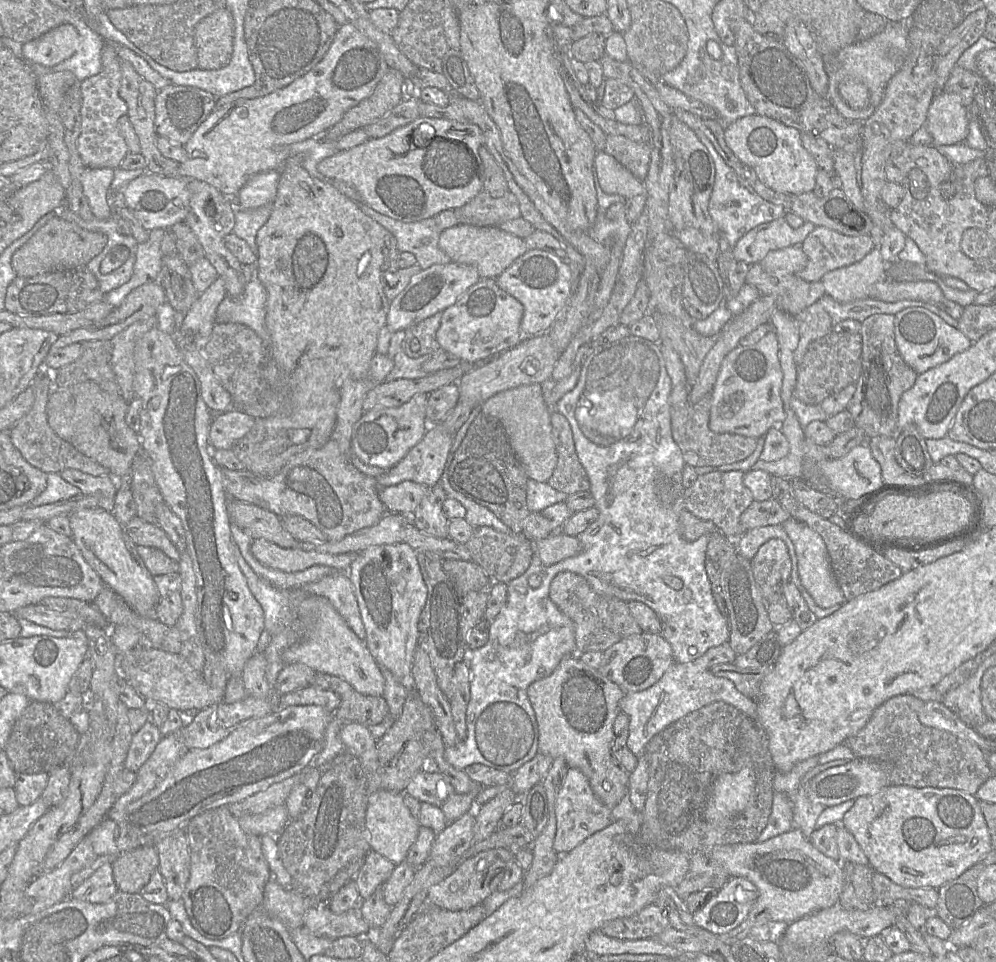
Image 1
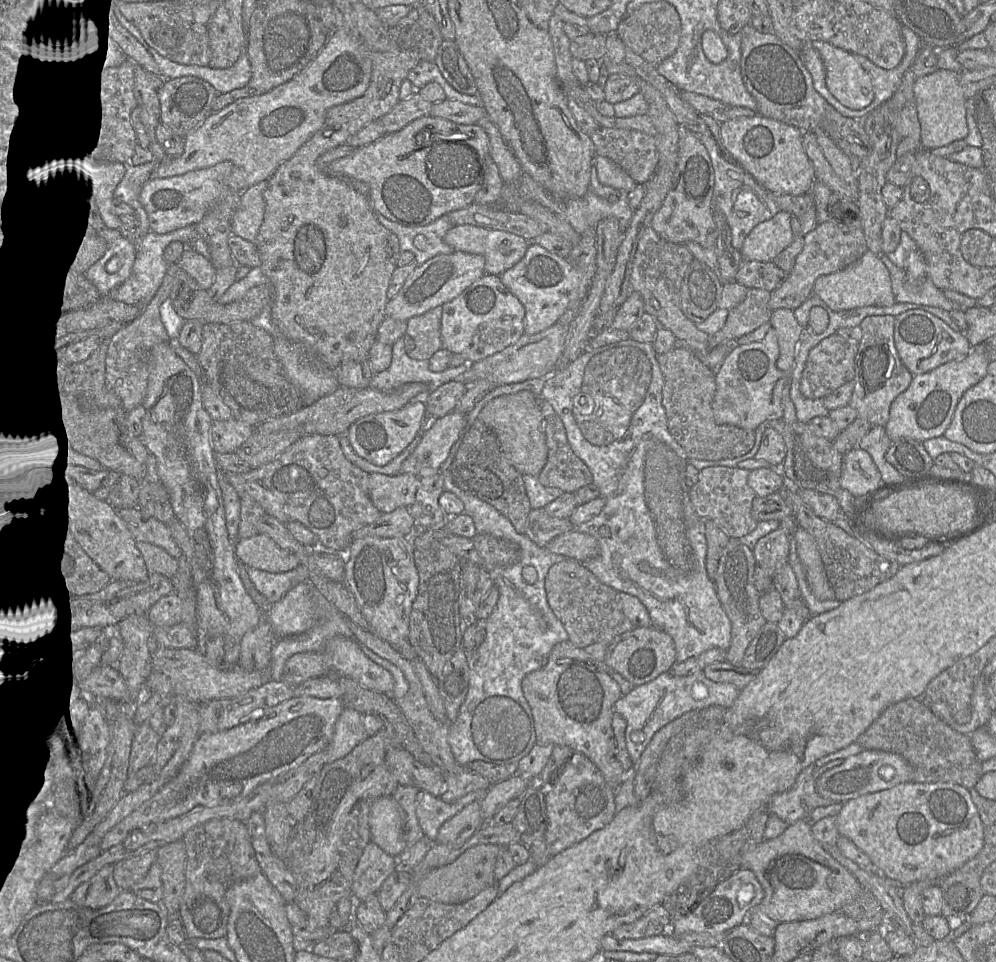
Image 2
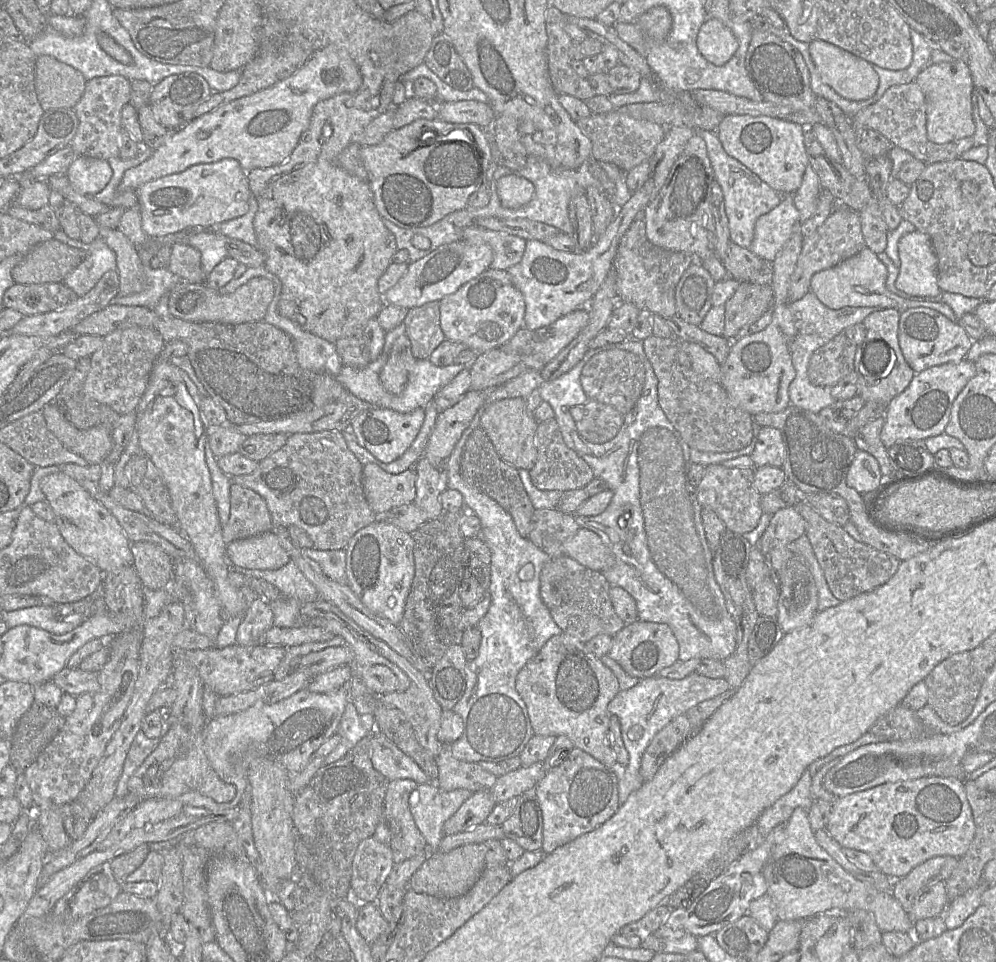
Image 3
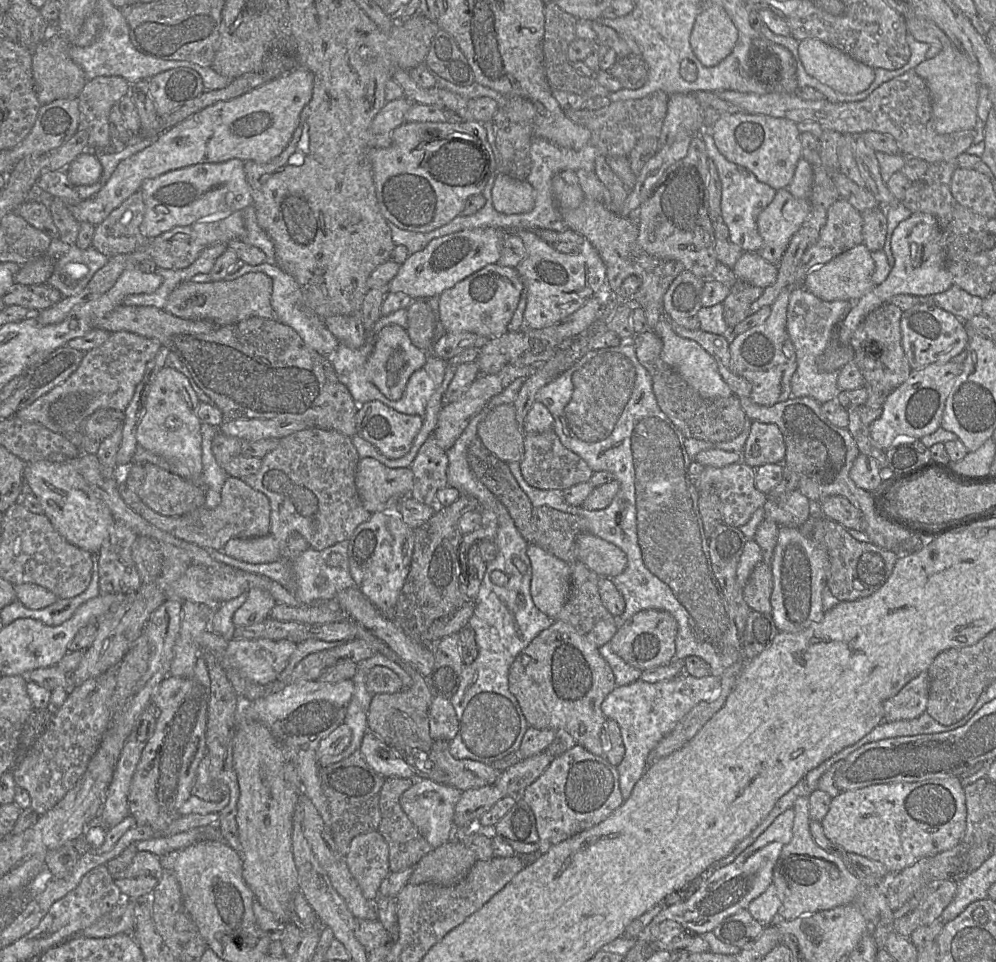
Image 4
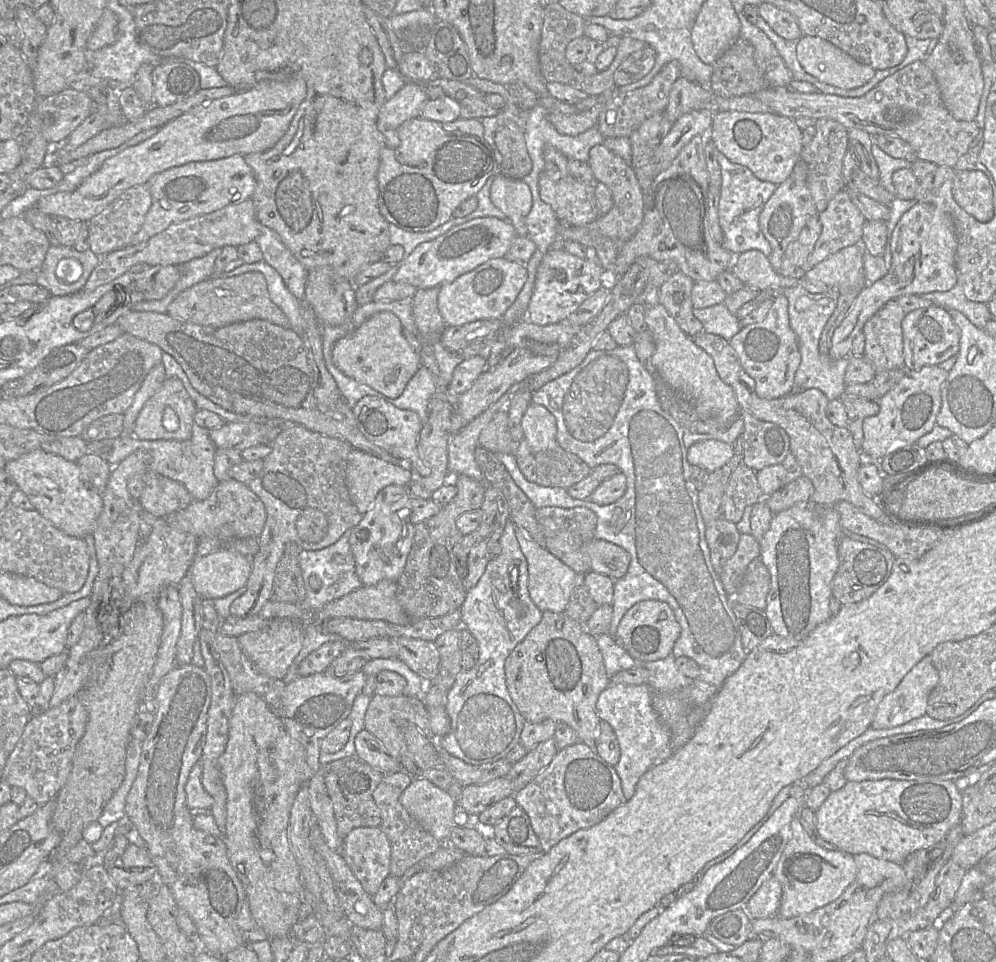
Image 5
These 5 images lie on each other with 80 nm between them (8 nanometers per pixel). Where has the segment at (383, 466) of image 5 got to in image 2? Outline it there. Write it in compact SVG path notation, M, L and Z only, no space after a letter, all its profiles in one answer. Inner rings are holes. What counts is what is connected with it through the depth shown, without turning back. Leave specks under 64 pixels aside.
M372 473L369 475L369 493L375 507L382 513L412 506L416 500L420 478L413 474L394 476Z

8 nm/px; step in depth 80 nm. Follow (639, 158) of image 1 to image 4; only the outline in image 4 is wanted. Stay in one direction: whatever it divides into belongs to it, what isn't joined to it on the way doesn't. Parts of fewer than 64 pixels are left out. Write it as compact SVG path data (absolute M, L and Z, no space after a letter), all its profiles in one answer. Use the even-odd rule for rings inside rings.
M656 91L644 98L611 101L600 109L567 109L565 114L573 122L586 127L590 131L590 144L597 148L600 155L626 156L630 154L641 138L658 138L667 112L669 95Z

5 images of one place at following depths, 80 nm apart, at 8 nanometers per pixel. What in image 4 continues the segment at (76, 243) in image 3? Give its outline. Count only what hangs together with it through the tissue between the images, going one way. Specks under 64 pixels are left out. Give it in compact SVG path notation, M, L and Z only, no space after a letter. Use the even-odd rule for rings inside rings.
M59 238L52 239L46 254L54 262L54 271L47 281L47 284L61 292L63 297L76 296L87 286L94 274L104 267L109 257L99 252L93 246L87 249L80 249L76 244L69 245Z

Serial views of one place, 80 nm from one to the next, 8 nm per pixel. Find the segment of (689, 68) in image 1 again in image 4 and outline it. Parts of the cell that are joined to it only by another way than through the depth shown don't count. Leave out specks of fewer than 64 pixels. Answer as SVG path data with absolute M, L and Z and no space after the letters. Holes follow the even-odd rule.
M736 23L738 40L731 52L716 66L705 66L697 57L694 63L698 69L696 80L690 84L692 92L695 91L725 91L747 92L756 94L769 93L765 85L752 76L749 66L749 50L754 39L761 36L750 24Z

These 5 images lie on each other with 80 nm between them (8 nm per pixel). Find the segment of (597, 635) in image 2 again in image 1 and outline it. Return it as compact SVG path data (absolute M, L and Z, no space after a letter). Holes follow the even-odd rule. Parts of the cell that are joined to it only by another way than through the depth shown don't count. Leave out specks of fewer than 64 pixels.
M559 572L551 581L549 596L559 610L573 622L578 654L587 651L604 652L623 638L643 633L631 615L627 602L597 593L588 581L577 573Z

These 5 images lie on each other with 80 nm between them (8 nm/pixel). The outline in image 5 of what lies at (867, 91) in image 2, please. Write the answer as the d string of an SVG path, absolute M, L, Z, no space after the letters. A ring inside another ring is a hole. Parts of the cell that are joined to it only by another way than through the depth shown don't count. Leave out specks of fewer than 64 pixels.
M802 36L796 47L804 70L822 83L854 89L870 81L875 70L863 65L832 43L816 36Z

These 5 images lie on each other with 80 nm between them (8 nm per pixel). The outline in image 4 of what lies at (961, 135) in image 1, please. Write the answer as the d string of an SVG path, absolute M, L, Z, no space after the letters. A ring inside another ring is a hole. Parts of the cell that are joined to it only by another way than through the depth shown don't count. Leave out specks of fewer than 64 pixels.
M952 45L943 47L934 58L926 59L914 70L928 87L935 130L940 134L974 130L978 116L977 105L980 87L978 68L975 63Z

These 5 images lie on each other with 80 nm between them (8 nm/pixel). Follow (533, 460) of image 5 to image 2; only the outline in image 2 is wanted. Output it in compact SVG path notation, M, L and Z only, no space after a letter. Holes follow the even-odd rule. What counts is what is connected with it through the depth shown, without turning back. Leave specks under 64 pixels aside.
M557 414L546 417L544 430L548 455L537 477L539 482L546 487L573 493L592 483L588 466L571 449L561 418Z

